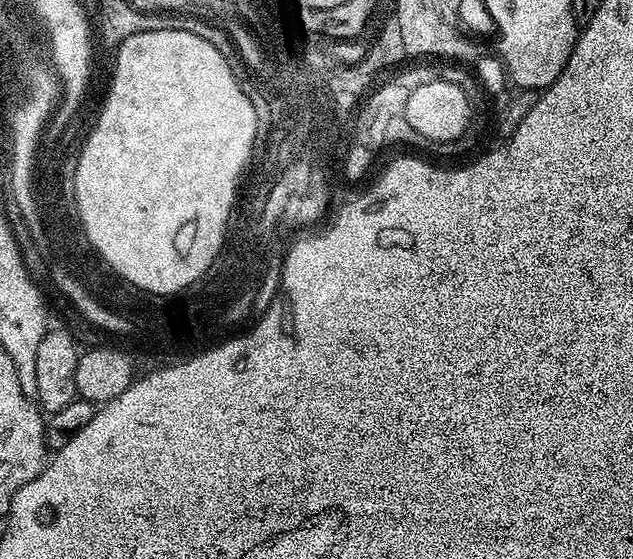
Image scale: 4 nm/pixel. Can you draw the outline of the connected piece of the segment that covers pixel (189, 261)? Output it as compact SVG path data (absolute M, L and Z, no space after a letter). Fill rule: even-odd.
M167 28L153 32L134 32L124 38L116 48L120 53L120 74L115 79L110 106L105 111L104 121L96 127L96 136L89 142L88 152L80 163L80 208L82 219L88 224L88 233L94 237L96 243L100 243L102 251L121 270L126 270L128 277L135 278L136 284L144 284L144 294L150 288L156 288L153 297L167 298L174 292L189 288L200 277L200 268L204 268L204 264L212 260L212 252L216 252L216 244L220 244L220 228L224 228L224 216L228 216L228 204L232 201L234 173L239 171L240 156L246 154L240 140L248 140L248 107L243 102L245 95L240 89L238 76L232 73L228 56L199 31Z

